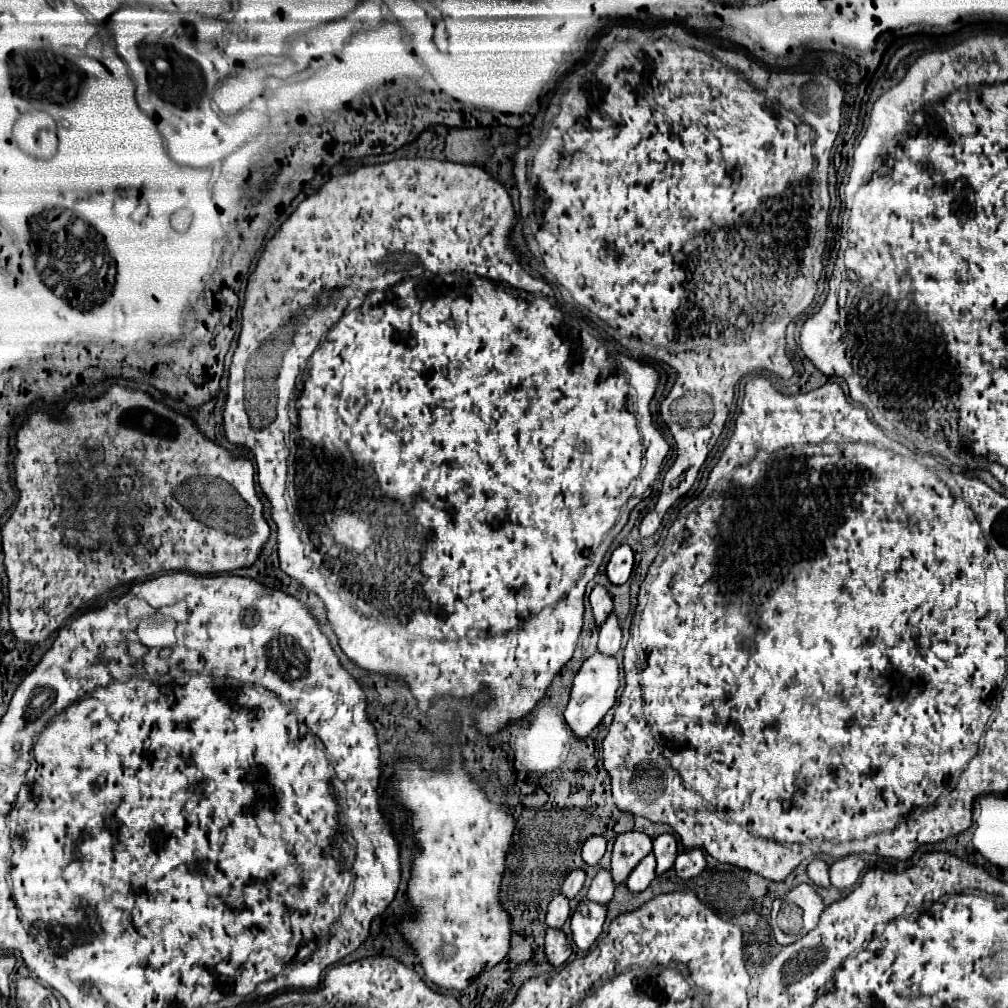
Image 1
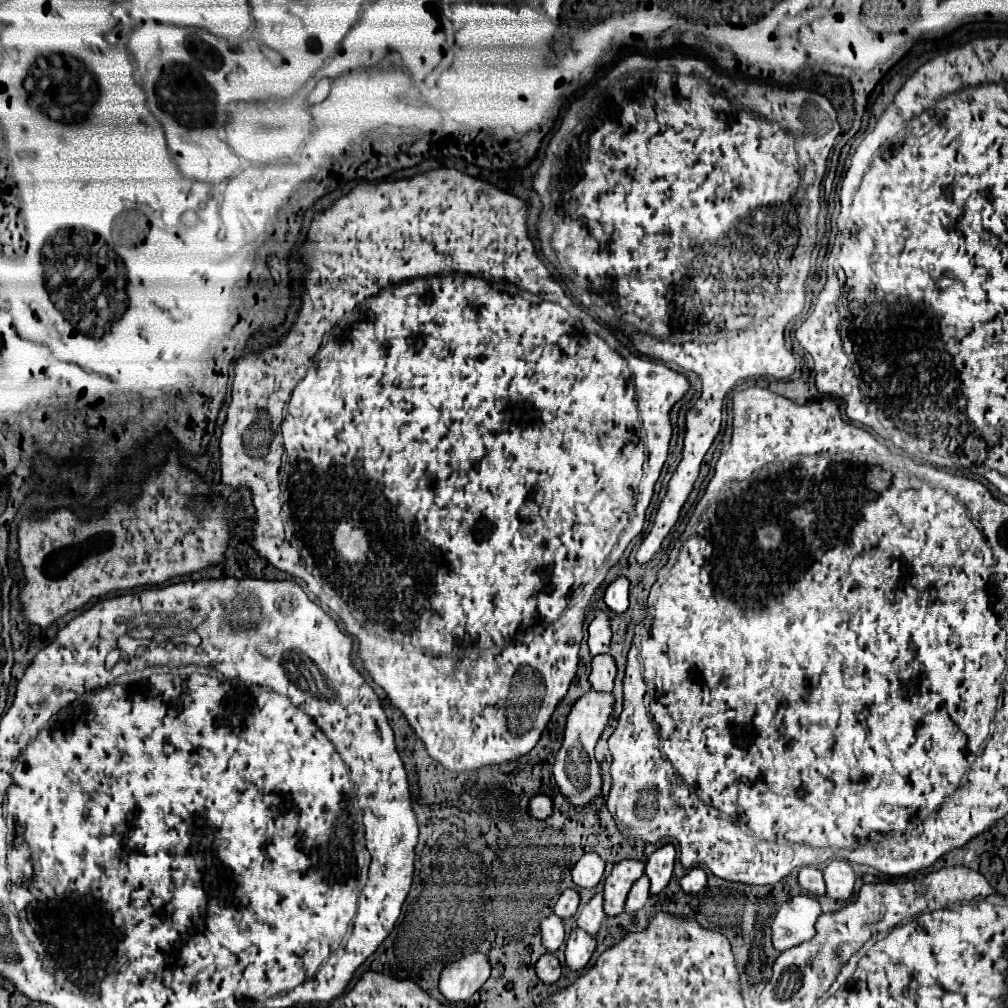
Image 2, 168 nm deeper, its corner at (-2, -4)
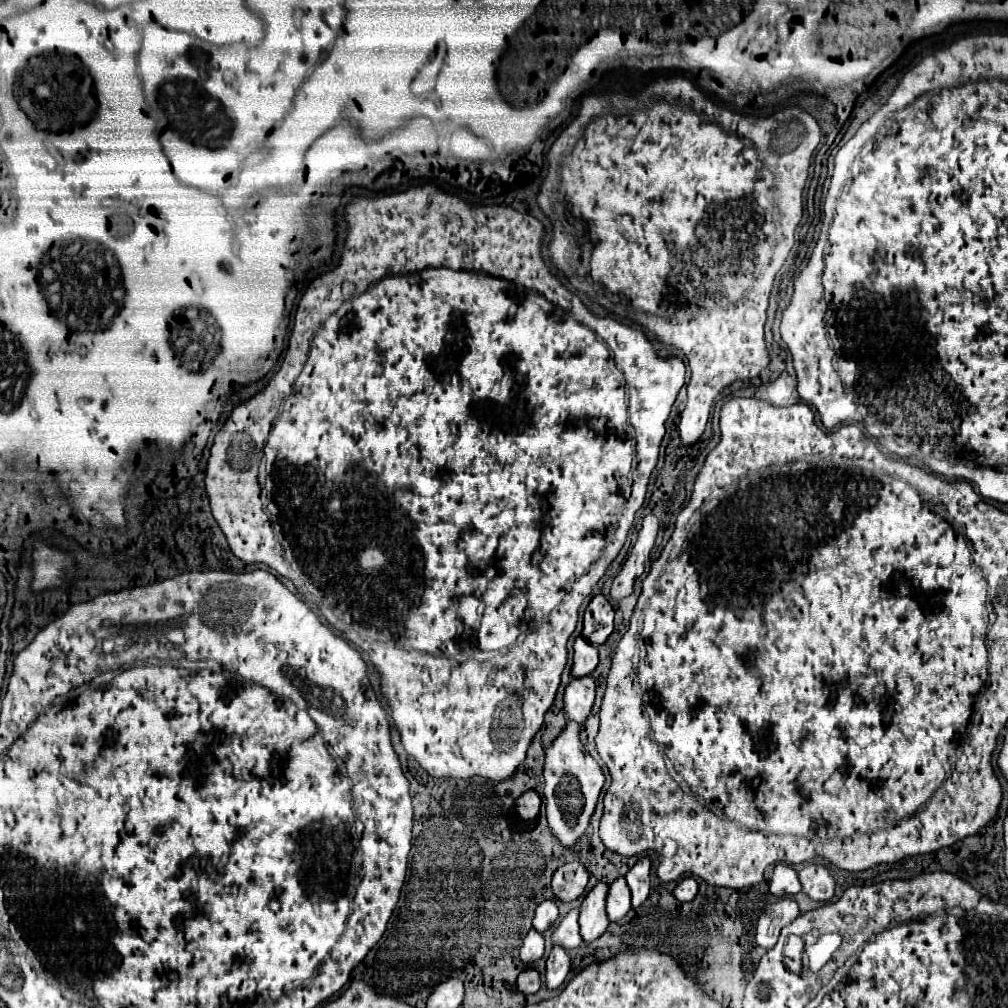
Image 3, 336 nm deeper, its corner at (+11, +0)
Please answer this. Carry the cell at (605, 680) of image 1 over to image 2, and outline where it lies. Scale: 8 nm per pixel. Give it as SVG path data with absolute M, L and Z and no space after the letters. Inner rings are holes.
M592 690L592 692L584 694L582 698L578 698L568 714L564 740L554 756L556 762L554 762L552 772L554 772L554 780L560 788L560 794L576 810L590 806L602 794L602 768L600 768L598 760L594 758L594 746L596 746L604 726L608 724L608 716L612 714L612 704L614 704L612 694L600 694L600 692Z

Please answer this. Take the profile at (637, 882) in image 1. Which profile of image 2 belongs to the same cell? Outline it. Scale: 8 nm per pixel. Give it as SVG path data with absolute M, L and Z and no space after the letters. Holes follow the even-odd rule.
M642 876L638 882L634 882L630 894L628 894L628 900L626 900L626 912L638 912L646 900L650 896L650 880L646 876Z

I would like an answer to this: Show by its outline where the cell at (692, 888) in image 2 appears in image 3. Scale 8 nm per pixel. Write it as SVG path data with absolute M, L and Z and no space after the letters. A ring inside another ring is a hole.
M685 876L685 878L675 886L673 894L675 894L675 898L681 900L681 902L693 900L695 894L697 894L697 880L695 880L693 876Z

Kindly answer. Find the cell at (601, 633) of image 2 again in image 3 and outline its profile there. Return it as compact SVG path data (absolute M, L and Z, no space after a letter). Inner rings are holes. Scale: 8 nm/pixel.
M577 636L575 644L573 644L573 650L575 650L575 656L573 656L573 670L571 674L573 676L587 676L595 670L597 666L597 648L585 638L585 636Z

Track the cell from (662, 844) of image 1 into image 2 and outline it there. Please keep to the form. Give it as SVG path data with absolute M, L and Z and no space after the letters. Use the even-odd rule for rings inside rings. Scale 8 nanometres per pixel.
M664 844L646 860L644 874L650 878L650 894L660 894L668 886L672 878L672 866L674 866L672 844Z

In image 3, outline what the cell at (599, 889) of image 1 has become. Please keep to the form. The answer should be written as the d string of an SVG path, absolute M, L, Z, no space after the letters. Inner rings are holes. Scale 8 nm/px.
M573 908L559 924L557 924L557 928L553 930L553 944L561 944L561 946L565 946L567 950L571 950L571 948L577 948L581 942L583 942L583 938L581 938L581 934L579 934L579 908Z

